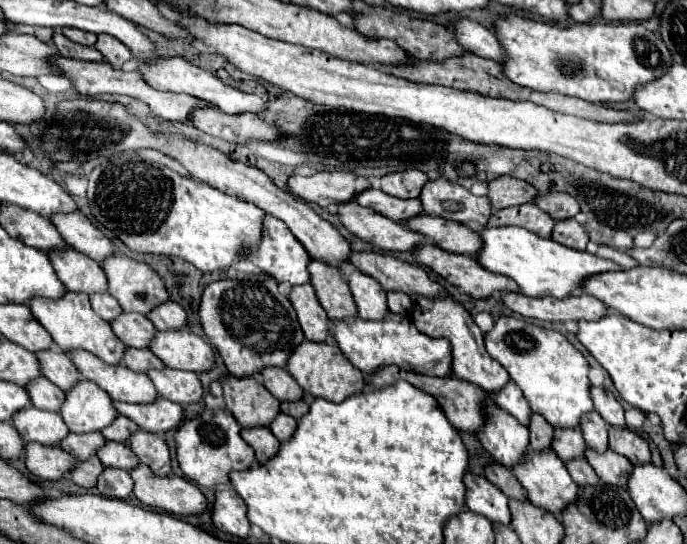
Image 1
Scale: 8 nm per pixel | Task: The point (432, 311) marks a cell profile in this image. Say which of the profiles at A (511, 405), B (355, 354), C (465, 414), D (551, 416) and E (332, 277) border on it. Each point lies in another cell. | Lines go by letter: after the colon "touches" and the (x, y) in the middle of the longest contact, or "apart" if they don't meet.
A: touches (502, 388)
B: touches (435, 337)
C: touches (473, 384)
D: touches (495, 358)
E: apart

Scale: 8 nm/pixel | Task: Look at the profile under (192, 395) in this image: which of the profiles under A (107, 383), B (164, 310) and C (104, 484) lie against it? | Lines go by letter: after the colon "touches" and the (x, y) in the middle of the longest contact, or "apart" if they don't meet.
A: touches (153, 383)
B: apart
C: apart

